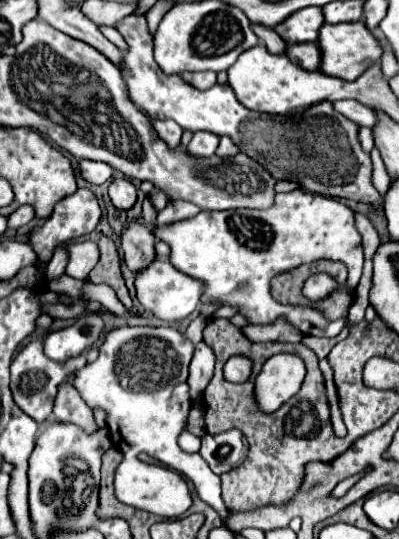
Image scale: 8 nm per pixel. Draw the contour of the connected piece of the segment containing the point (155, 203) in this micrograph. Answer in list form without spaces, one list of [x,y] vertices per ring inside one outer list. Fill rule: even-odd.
[[[152,189],[152,193],[148,195],[148,199],[150,199],[150,203],[152,203],[152,207],[154,207],[156,211],[162,211],[162,209],[170,203],[168,193],[164,193],[162,189]]]

